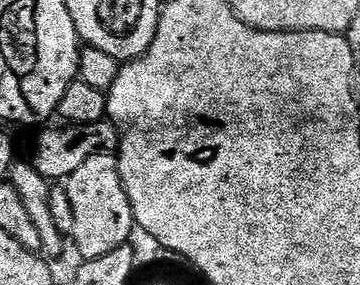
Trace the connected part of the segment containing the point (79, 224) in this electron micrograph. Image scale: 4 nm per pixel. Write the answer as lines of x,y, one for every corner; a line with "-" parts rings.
102,152
91,156
91,160
86,160
80,168
71,172
69,178
64,179
63,185
75,211
75,232
71,235
71,242
77,245
78,252
82,254
80,257
88,260
122,249
135,231
135,223
119,172
117,154

